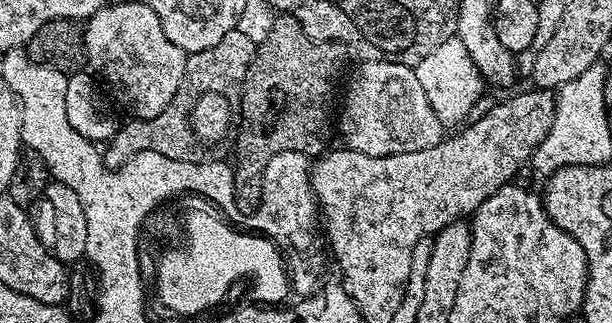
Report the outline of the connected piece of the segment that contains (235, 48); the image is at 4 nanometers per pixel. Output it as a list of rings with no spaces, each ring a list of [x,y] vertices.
[[[234,30],[219,41],[219,45],[211,45],[211,49],[192,52],[186,58],[183,69],[183,81],[179,81],[179,89],[175,97],[171,97],[171,105],[159,113],[159,117],[150,119],[130,118],[129,123],[122,122],[117,131],[109,140],[103,151],[105,166],[118,168],[125,164],[128,159],[133,159],[136,155],[146,153],[159,153],[163,157],[171,157],[175,161],[191,161],[192,163],[202,162],[221,142],[225,139],[225,134],[229,131],[229,126],[235,119],[235,108],[238,106],[241,93],[247,77],[247,69],[257,52],[257,44],[243,33]]]

